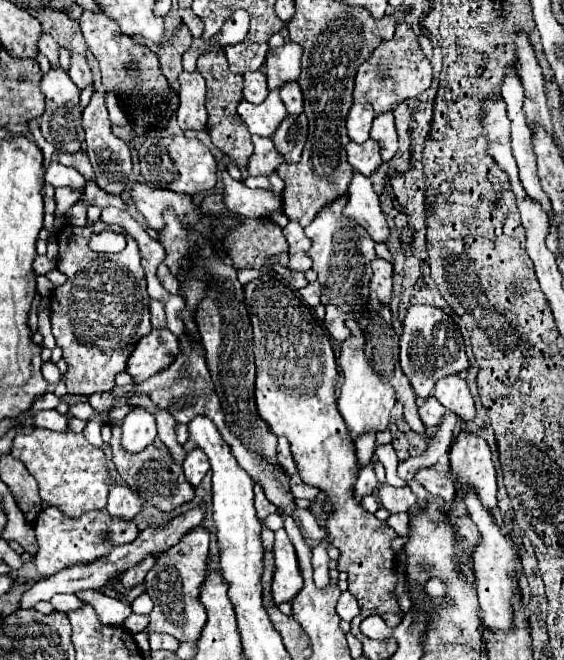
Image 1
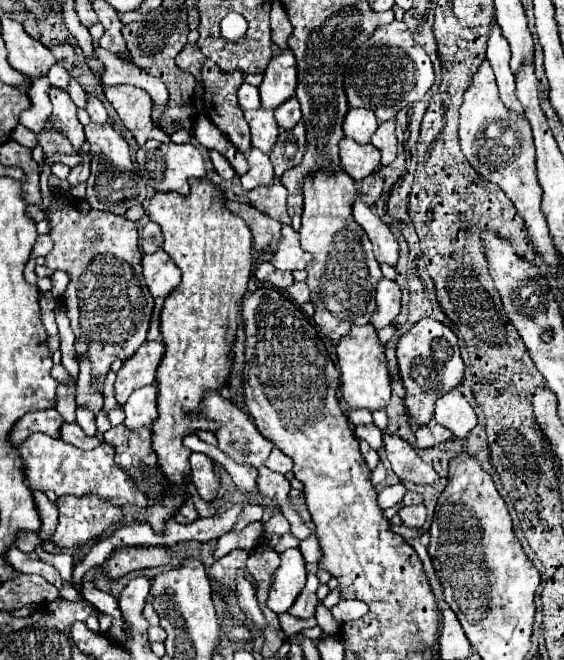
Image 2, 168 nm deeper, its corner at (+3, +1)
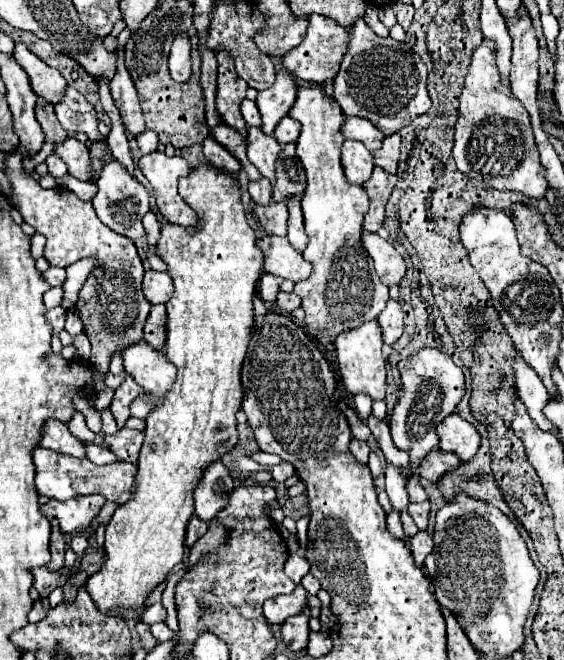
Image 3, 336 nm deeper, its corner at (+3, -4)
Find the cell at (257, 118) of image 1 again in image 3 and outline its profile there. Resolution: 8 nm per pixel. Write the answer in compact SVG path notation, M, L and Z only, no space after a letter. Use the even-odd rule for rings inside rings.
M249 128L247 140L249 140L249 146L247 146L249 162L273 184L275 182L275 160L281 152L281 144L273 136L263 134L261 128Z

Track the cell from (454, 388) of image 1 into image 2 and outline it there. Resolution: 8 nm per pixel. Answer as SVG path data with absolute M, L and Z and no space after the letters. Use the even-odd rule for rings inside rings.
M455 387L437 399L435 421L447 427L457 439L465 439L477 425L477 415L463 397L463 393Z

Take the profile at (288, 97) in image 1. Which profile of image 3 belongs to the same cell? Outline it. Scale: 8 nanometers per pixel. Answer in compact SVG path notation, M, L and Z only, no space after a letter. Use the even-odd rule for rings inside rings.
M285 116L279 126L275 128L275 138L279 144L289 144L289 142L297 142L299 138L299 130L301 130L301 124L289 116Z

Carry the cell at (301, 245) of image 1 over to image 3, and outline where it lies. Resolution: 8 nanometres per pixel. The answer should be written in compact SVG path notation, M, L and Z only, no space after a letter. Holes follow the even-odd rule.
M263 236L257 240L259 250L263 252L263 270L285 280L301 282L311 274L311 264L295 252L287 238Z

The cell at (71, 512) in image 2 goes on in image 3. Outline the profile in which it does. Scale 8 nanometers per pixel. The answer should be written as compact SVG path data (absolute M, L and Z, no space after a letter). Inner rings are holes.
M87 494L79 498L71 498L65 502L59 500L49 500L45 506L41 506L41 512L51 520L57 518L61 532L71 536L81 530L85 530L91 520L97 516L97 512L103 506L103 496L99 494Z

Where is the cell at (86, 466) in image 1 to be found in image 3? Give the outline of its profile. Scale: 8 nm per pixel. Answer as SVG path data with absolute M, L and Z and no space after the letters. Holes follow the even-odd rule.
M41 446L35 448L33 462L37 468L37 476L35 476L37 492L47 498L69 500L69 498L83 496L83 494L101 494L107 500L125 504L127 500L131 500L131 496L135 492L137 466L129 464L129 462L113 462L107 466L97 466L97 464L91 464L91 460L87 460L87 458L65 456L65 454L59 454L49 448L41 448Z

